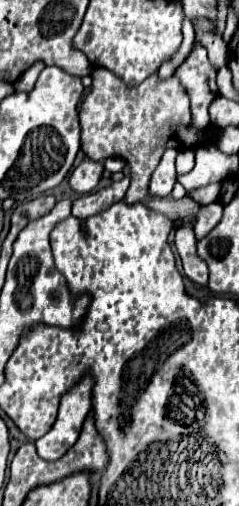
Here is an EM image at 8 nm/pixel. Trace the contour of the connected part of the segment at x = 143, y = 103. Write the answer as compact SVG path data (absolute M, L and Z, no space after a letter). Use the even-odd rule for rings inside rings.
M95 67L91 77L93 77L91 91L85 95L79 109L83 153L93 161L101 161L107 157L121 157L131 165L131 187L127 189L127 195L123 199L125 203L143 201L145 205L165 213L173 221L195 215L199 211L199 205L187 195L185 199L179 199L179 201L149 199L149 179L157 163L161 161L161 155L165 149L169 147L177 151L195 149L213 139L211 127L209 129L191 127L189 95L185 87L177 81L175 75L167 79L159 79L157 73L153 77L147 77L137 87L129 87L121 81L121 77L117 77L115 73L103 67ZM193 135L195 139L191 139Z

